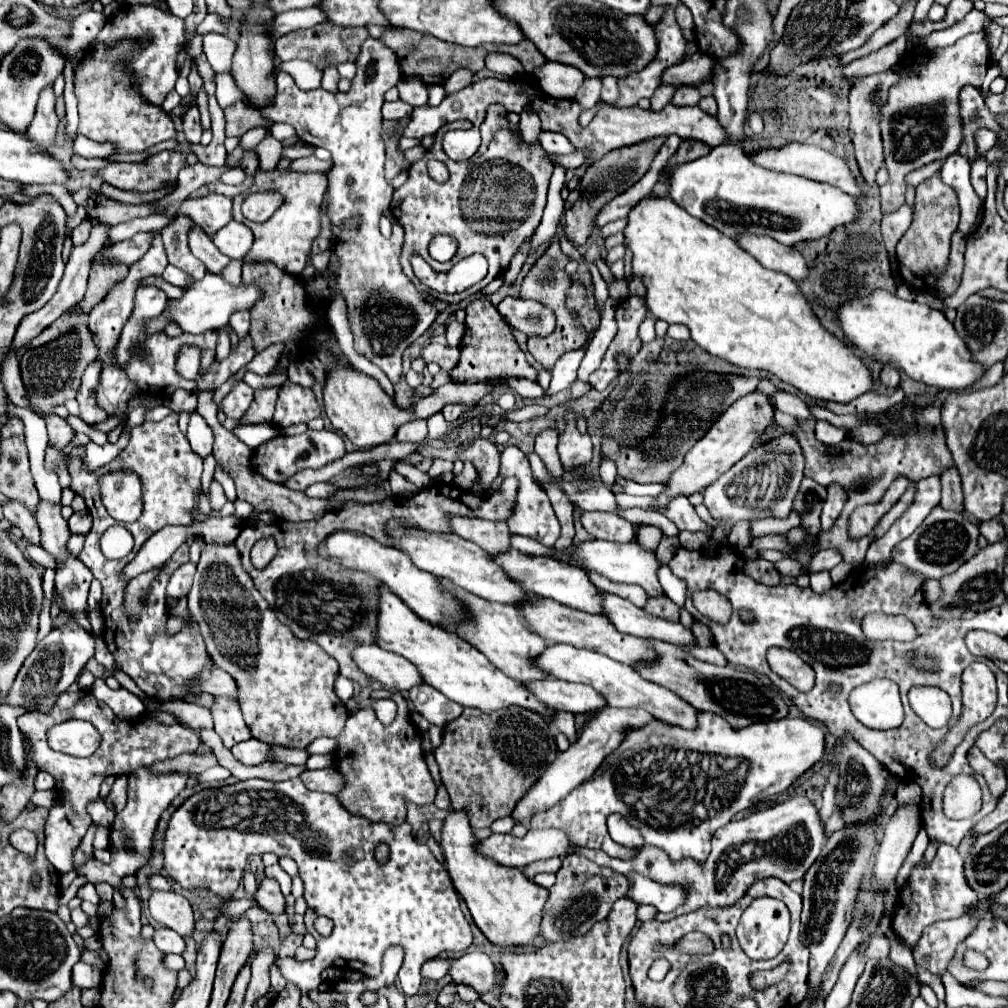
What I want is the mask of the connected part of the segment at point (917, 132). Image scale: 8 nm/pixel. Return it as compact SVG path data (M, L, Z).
M977 32L977 34L967 34L959 38L953 46L947 48L933 48L933 50L923 50L907 56L907 66L909 74L903 84L891 86L889 92L889 102L883 108L883 118L881 118L881 128L883 128L883 148L885 148L885 164L889 170L889 182L881 186L881 212L891 214L899 210L905 204L905 174L925 166L935 160L945 160L949 154L959 148L959 88L963 84L971 86L981 86L987 66L989 66L989 46L987 46L987 34Z

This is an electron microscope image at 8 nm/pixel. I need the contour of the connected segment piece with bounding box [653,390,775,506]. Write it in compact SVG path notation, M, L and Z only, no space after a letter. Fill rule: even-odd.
M759 390L739 398L735 404L731 404L731 408L727 408L727 412L723 412L723 416L711 426L711 430L707 432L707 436L703 436L685 456L685 462L681 464L681 468L677 468L671 476L671 480L667 482L667 490L661 492L657 496L657 502L653 506L665 506L673 496L679 494L693 494L693 492L701 492L705 486L709 486L711 482L715 482L723 472L727 472L737 460L741 460L753 446L755 442L763 436L765 428L775 424L775 406L771 402L771 398Z

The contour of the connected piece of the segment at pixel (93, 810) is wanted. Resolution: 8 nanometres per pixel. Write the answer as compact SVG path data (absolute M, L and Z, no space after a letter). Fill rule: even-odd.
M97 800L95 804L91 804L89 806L89 814L91 814L91 818L93 818L93 822L97 822L97 824L101 824L101 826L111 826L113 824L113 820L115 820L115 812L113 810L107 810L105 808L105 804L103 804L103 800Z

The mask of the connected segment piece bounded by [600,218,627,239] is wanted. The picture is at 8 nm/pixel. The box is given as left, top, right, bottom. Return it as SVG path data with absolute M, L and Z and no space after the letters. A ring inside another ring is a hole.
M619 219L614 222L610 222L609 224L606 224L603 226L603 228L600 229L601 237L604 239L607 238L609 235L612 235L617 232L623 232L625 226L627 224L627 219Z

